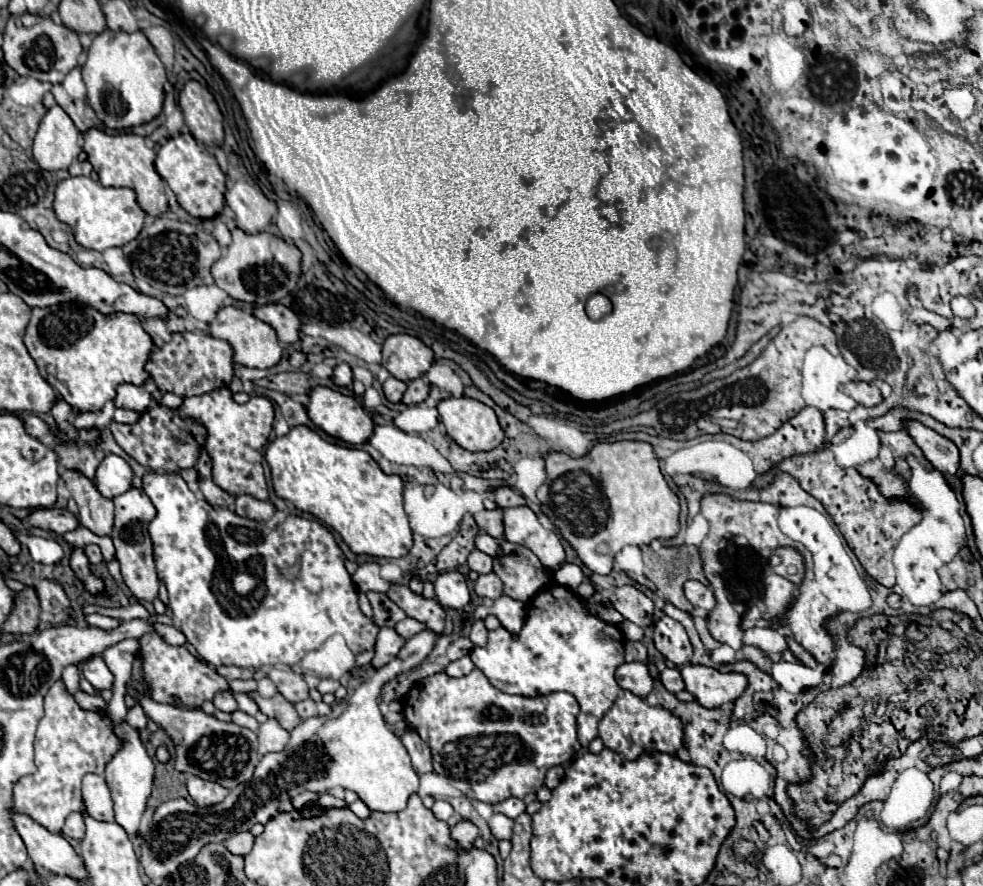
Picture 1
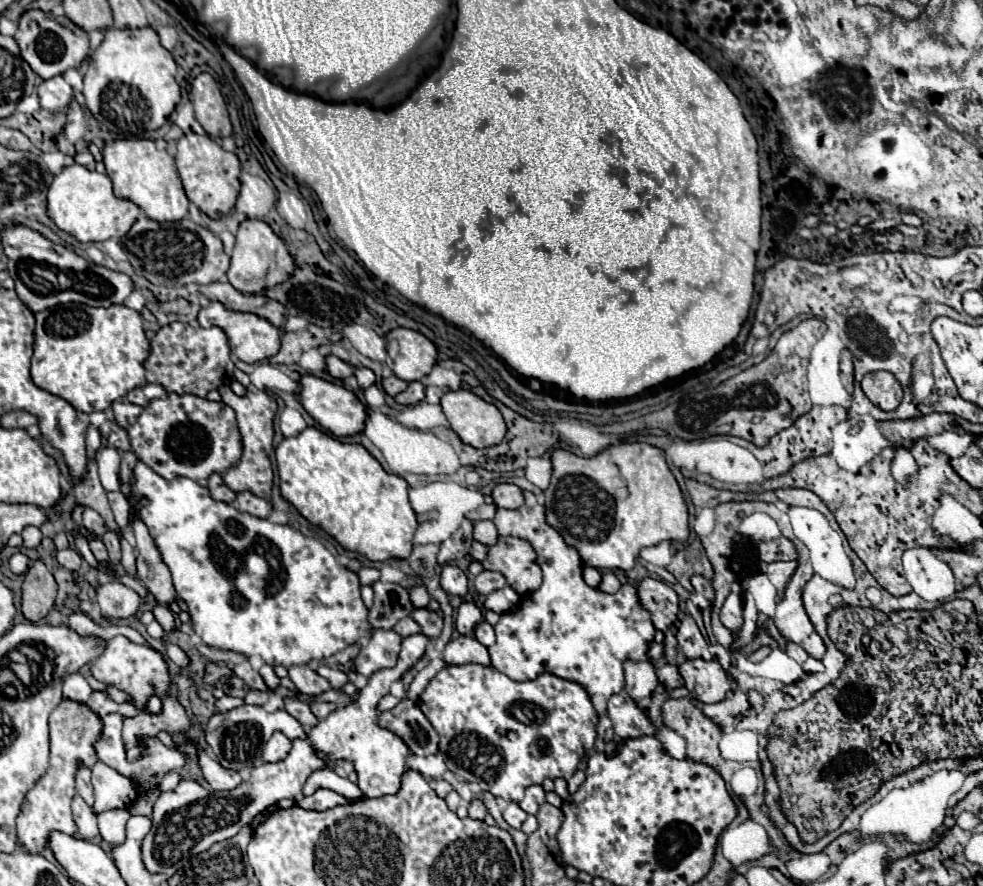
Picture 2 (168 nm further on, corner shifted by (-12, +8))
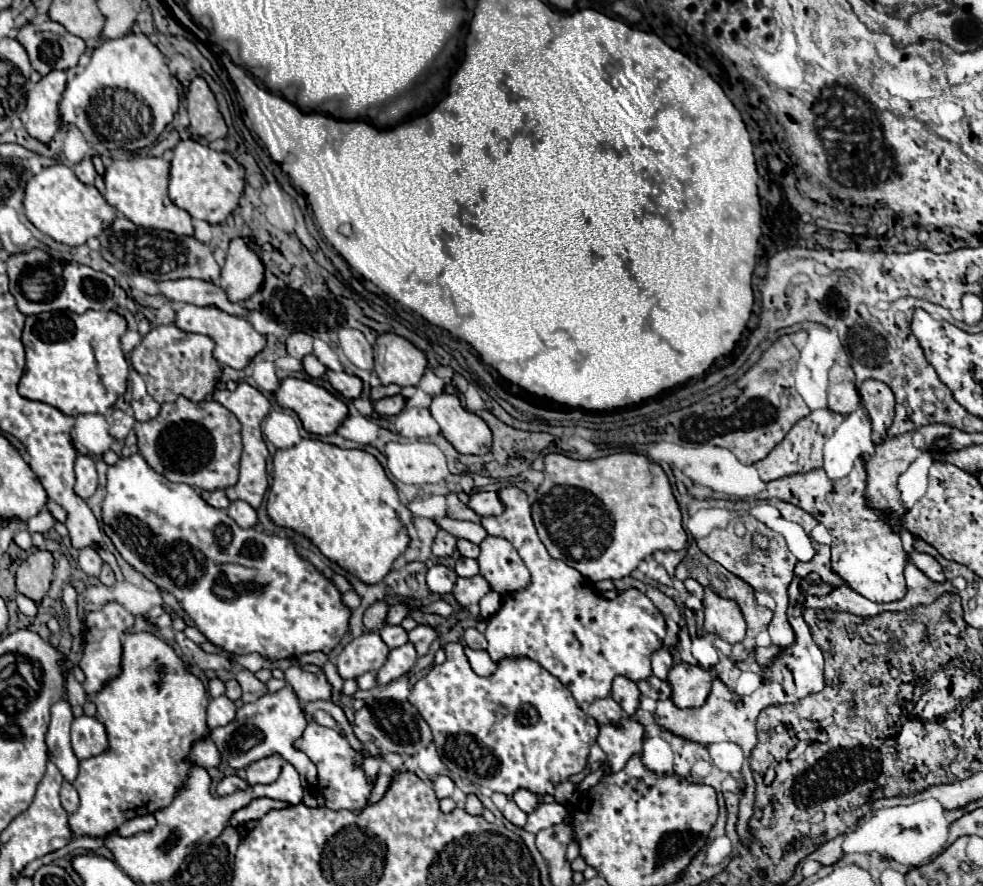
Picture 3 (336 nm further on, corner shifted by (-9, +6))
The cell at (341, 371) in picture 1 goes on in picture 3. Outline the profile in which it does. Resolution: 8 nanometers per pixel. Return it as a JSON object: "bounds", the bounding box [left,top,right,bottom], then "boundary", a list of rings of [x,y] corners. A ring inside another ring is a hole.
{"bounds":[301,355,325,379],"boundary":[[[305,355],[303,359],[301,359],[301,363],[303,363],[303,371],[309,375],[309,377],[313,377],[313,379],[319,379],[319,377],[323,377],[325,375],[325,365],[323,363],[319,363],[319,359],[315,357],[315,355]]]}

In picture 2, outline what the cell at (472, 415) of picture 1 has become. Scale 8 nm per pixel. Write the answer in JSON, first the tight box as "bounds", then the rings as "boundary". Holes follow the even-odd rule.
{"bounds":[440,389,506,449],"boundary":[[[458,389],[458,391],[446,391],[442,401],[440,401],[448,421],[450,421],[450,427],[458,433],[458,437],[476,447],[476,449],[484,449],[484,447],[490,447],[490,445],[498,445],[504,435],[506,435],[506,423],[504,423],[504,417],[502,413],[498,411],[496,405],[480,399],[478,395],[474,395],[470,389]]]}

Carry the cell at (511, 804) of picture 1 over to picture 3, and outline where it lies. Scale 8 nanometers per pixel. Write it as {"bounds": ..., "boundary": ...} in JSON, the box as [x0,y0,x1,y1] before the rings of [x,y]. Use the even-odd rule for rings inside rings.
{"bounds":[511,789,539,813],"boundary":[[[519,789],[519,791],[515,791],[515,793],[511,795],[511,799],[513,799],[525,813],[533,813],[535,807],[539,805],[537,797],[535,797],[531,791],[527,791],[527,789]]]}

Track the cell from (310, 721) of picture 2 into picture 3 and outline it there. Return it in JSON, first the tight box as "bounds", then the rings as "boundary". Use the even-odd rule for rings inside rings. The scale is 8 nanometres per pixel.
{"bounds":[293,723,373,813],"boundary":[[[307,723],[303,735],[293,743],[295,749],[303,751],[317,767],[317,783],[315,783],[315,793],[319,793],[325,799],[325,805],[333,811],[341,811],[341,809],[349,809],[353,813],[361,813],[367,803],[369,803],[369,795],[373,789],[373,783],[367,781],[363,767],[363,761],[367,757],[371,757],[371,753],[365,751],[355,751],[347,739],[337,733],[335,729],[329,727],[319,727],[317,723]]]}

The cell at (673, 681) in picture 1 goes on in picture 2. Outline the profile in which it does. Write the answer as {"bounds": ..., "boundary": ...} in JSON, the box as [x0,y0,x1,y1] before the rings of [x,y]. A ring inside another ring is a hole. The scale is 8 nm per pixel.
{"bounds":[656,663,684,689],"boundary":[[[660,663],[660,665],[656,667],[656,675],[658,675],[660,681],[666,683],[668,689],[674,689],[674,687],[682,687],[682,685],[684,685],[684,679],[682,679],[682,675],[680,675],[680,671],[678,671],[676,665]]]}

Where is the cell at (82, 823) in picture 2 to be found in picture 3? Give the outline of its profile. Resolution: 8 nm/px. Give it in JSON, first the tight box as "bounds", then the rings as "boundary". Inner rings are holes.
{"bounds":[59,781,79,813],"boundary":[[[63,781],[61,785],[61,791],[59,791],[59,797],[61,797],[61,805],[67,813],[75,811],[75,807],[79,805],[79,797],[77,797],[77,791],[75,787],[69,783],[69,781]]]}

